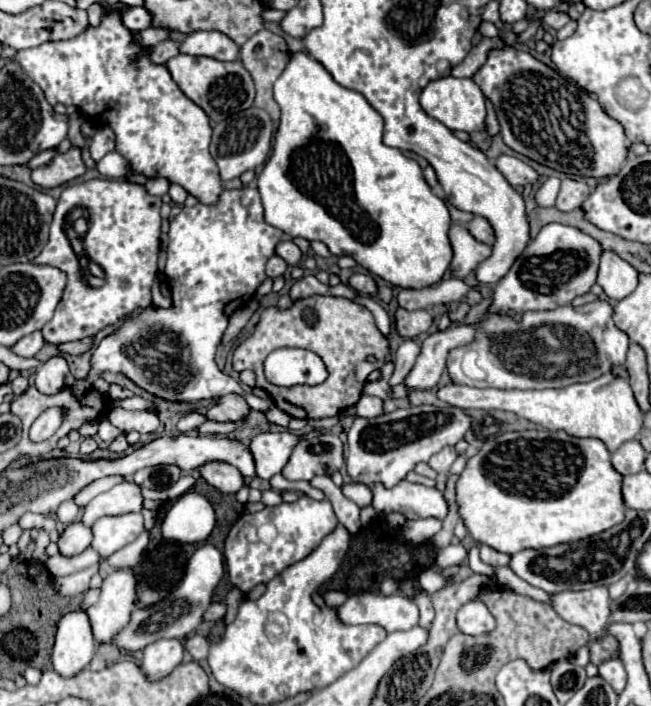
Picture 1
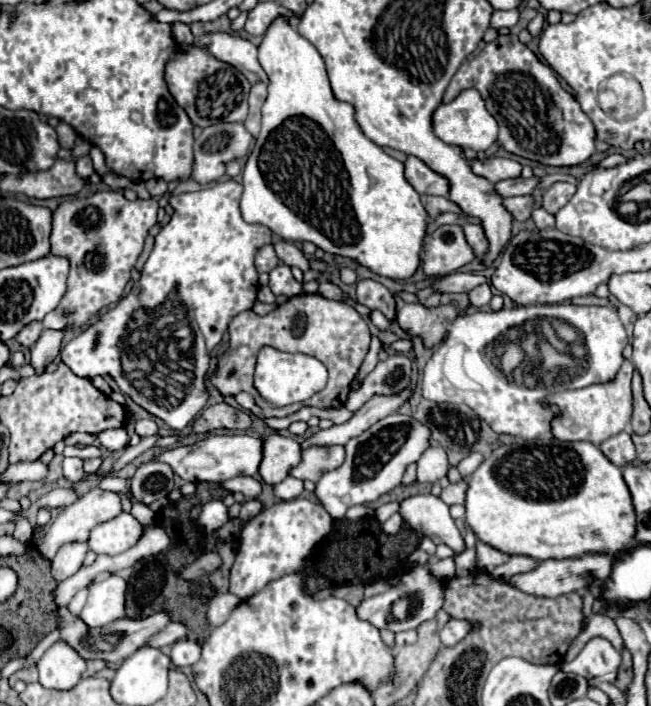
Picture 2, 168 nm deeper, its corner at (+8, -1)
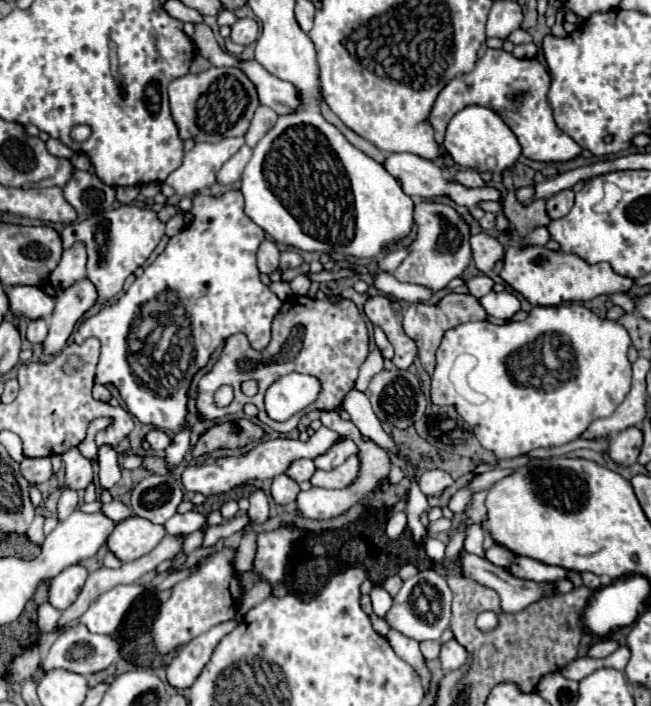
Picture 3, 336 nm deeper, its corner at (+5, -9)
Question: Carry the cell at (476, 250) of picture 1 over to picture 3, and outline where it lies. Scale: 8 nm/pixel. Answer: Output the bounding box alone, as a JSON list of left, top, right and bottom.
[394,201,472,291]

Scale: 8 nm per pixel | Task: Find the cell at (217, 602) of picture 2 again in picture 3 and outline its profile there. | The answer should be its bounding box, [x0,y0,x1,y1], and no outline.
[166,619,236,689]

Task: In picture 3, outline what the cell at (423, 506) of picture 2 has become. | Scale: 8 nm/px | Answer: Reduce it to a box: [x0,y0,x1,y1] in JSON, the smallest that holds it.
[458,549,550,613]

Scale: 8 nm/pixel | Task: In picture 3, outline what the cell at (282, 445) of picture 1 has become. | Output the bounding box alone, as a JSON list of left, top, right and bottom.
[286,459,316,483]

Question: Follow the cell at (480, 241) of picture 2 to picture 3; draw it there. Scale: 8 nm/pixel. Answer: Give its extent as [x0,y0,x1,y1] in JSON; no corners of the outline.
[470,233,504,273]

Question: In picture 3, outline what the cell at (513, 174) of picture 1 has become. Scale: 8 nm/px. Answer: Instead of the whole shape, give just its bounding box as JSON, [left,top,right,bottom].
[454,169,486,187]

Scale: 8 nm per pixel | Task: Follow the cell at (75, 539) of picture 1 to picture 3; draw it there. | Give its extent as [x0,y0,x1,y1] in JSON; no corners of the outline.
[50,565,88,609]

